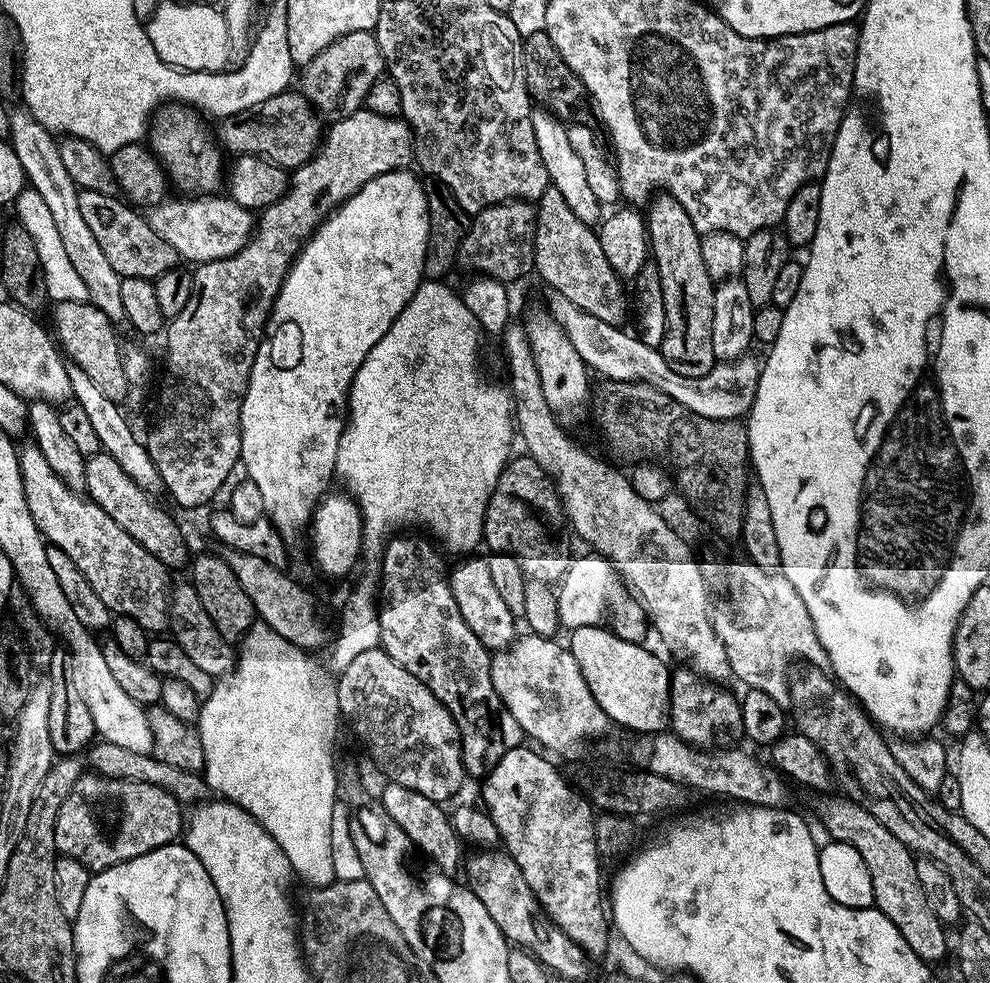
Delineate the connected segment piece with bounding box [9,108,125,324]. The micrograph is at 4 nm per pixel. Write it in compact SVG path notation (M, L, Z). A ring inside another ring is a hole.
M13 109L10 113L11 136L9 143L22 163L23 172L27 183L45 199L46 206L53 215L58 234L62 237L62 246L65 247L67 257L70 258L74 270L86 282L88 300L98 306L100 310L111 318L113 323L119 323L125 319L122 307L121 277L117 274L105 254L99 249L94 234L88 229L79 213L77 187L66 166L63 165L59 143L55 135L38 123L27 109Z

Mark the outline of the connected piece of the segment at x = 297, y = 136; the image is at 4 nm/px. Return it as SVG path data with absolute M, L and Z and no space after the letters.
M285 90L266 102L258 102L237 116L225 116L219 121L218 140L232 154L263 156L285 170L295 170L315 156L322 143L321 117L299 91Z

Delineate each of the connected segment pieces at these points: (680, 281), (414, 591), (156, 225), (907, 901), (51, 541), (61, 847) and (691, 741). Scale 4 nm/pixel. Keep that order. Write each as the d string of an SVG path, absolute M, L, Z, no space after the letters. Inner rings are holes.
M667 194L651 197L646 208L646 219L650 256L661 276L662 297L666 308L665 337L662 338L659 349L670 370L698 378L718 363L714 354L716 284L710 278L702 259L702 234L696 229L694 222L690 222L690 214L682 210L682 202Z
M404 534L393 535L385 543L378 564L379 647L390 654L390 658L394 658L398 666L410 670L410 674L414 674L414 678L418 678L418 682L426 685L434 698L438 698L438 702L446 706L460 731L460 753L464 756L465 773L469 777L483 778L490 769L498 766L502 754L506 754L513 743L508 728L511 729L514 725L514 714L506 710L502 698L498 698L498 690L494 690L492 656L482 646L482 642L478 642L474 630L466 626L466 618L462 618L462 610L458 610L458 602L454 602L448 581L449 569L444 568L444 560L440 557L441 549L431 539L428 541L420 536L400 535Z
M196 194L193 197L193 200L166 198L146 212L154 234L170 242L181 261L189 260L184 262L192 266L209 264L230 258L245 248L254 231L254 216L249 209L238 206L224 194Z
M828 794L823 797L824 809L821 810L820 816L824 819L824 828L829 832L831 839L836 842L843 842L854 846L858 854L862 854L862 862L866 862L866 870L870 870L870 878L874 886L872 895L874 907L906 938L906 946L918 954L925 962L940 960L948 952L948 936L946 926L941 923L940 919L930 910L930 902L926 902L926 893L922 890L922 882L918 878L916 869L917 857L870 810L866 810L863 804L858 800L844 796L832 796Z
M28 446L24 449L21 447L18 457L26 506L30 508L30 514L38 530L44 535L45 541L51 547L62 550L62 554L66 554L66 558L74 562L74 566L84 575L86 582L90 582L94 594L98 594L98 598L106 602L109 610L134 618L134 622L138 622L138 626L142 626L149 634L163 633L160 631L164 627L167 629L170 624L170 583L168 584L170 569L168 565L150 555L138 542L134 542L134 538L130 538L130 534L126 534L126 530L122 530L122 526L118 526L118 522L114 522L114 518L110 518L106 510L99 508L93 500L88 499L87 495L66 486L66 482L58 478L54 470L50 470L50 462L46 462L46 458L36 447Z
M92 774L81 776L80 781L70 790L70 798L62 802L56 815L56 851L60 856L69 856L82 862L93 873L98 873L104 868L126 862L130 858L138 858L155 848L161 848L173 843L176 836L182 832L182 804L175 799L166 789L146 782L129 780L127 782L98 782Z
M680 666L680 669L676 668L671 673L670 728L677 738L689 745L711 746L713 749L728 749L739 745L745 739L740 700L732 697L724 688L727 687L717 686L705 680L703 676L697 676L687 666Z

